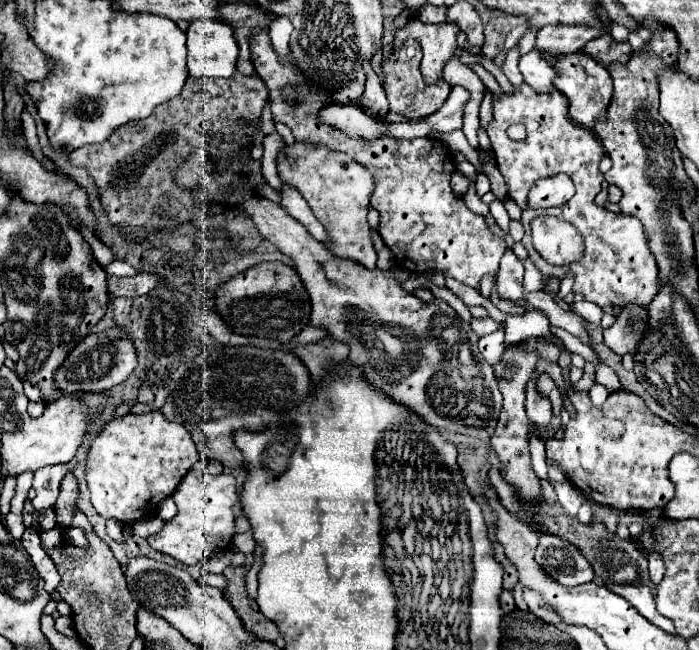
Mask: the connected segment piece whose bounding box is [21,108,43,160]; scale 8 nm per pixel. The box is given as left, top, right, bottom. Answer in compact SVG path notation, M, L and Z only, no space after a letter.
M27 108L23 109L21 114L21 120L22 120L23 131L25 132L25 136L27 136L27 142L29 142L31 150L35 152L35 156L37 156L39 160L43 160L43 154L41 154L41 148L39 148L39 144L37 144L36 124Z

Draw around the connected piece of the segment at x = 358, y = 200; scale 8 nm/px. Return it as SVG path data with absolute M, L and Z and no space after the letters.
M301 142L285 146L279 152L277 170L283 182L295 186L303 194L315 218L325 226L327 240L323 244L329 252L341 258L357 260L365 268L375 268L377 254L371 244L367 224L367 204L373 192L373 176L367 170L341 152L331 152L325 146L309 146Z

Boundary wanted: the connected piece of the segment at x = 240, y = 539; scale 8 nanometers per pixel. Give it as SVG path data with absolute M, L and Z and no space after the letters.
M247 530L245 534L237 534L237 538L233 538L233 546L237 552L249 554L255 550L255 540L253 540L253 532Z

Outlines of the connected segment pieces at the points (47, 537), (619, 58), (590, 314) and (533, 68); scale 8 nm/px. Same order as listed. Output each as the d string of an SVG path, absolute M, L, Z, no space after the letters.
M59 526L41 532L41 542L43 542L47 548L55 548L57 544L61 544L61 540L63 540L63 530L61 530Z
M611 34L607 36L599 36L597 40L591 40L589 44L585 44L585 54L589 54L593 60L601 62L603 66L609 64L627 64L629 56L631 56L631 46L627 42L615 42L611 38Z
M581 301L573 302L572 307L573 311L583 316L587 321L600 325L604 311L598 305L588 301Z
M531 50L529 54L521 56L519 70L525 78L525 82L537 90L537 92L553 92L553 80L557 80L557 70L543 58L537 56L537 50Z

